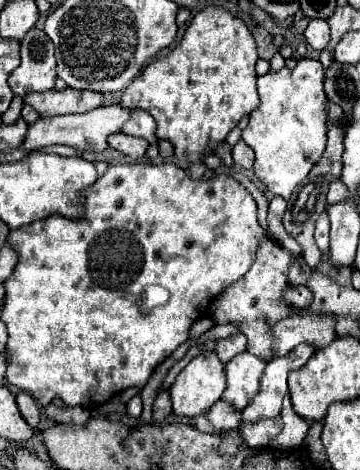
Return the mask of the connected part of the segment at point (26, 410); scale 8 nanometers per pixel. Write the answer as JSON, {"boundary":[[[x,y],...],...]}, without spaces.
{"boundary":[[[20,392],[16,396],[16,402],[18,402],[18,408],[20,408],[20,414],[24,416],[24,420],[28,422],[28,426],[32,430],[38,430],[38,424],[40,424],[40,408],[38,404],[32,400],[32,396],[28,396],[26,392]]]}

